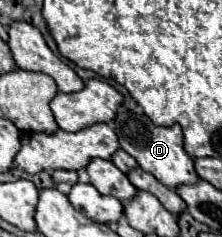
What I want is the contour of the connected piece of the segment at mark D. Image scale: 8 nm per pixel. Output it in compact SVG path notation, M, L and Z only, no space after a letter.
M120 109L112 121L112 127L118 135L120 147L136 159L136 163L150 175L154 175L162 185L176 189L178 185L192 185L198 181L194 171L194 161L182 147L182 127L178 123L170 127L154 125L142 111Z

